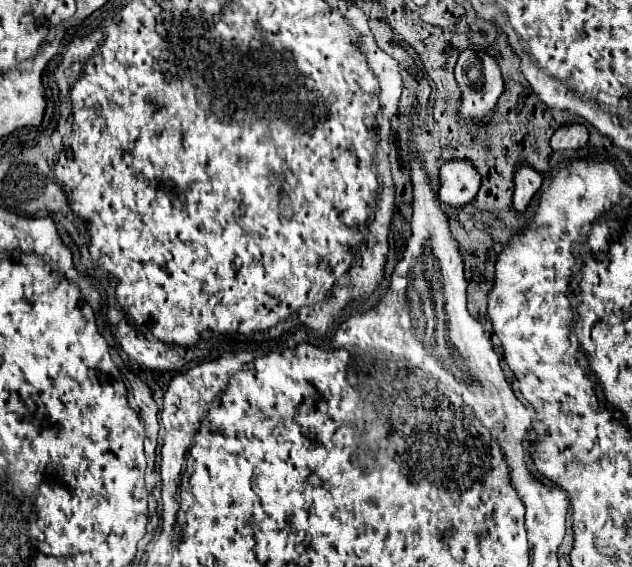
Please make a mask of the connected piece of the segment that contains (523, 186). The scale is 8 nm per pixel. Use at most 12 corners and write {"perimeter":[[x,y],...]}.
{"perimeter":[[531,167],[515,175],[513,209],[525,213],[541,189],[541,175]]}

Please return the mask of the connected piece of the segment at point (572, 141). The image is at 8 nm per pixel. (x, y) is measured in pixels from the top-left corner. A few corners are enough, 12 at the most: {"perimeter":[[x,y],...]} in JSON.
{"perimeter":[[583,125],[561,127],[551,137],[553,151],[587,145]]}

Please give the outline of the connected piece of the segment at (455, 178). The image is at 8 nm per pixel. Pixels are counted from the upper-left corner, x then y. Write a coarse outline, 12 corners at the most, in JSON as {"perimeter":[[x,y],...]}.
{"perimeter":[[469,161],[439,171],[439,201],[461,209],[475,199],[481,175]]}

